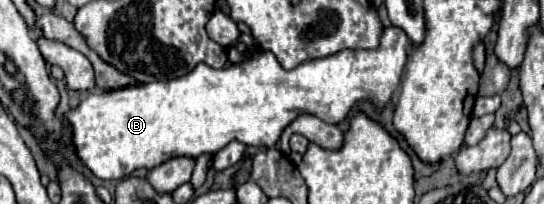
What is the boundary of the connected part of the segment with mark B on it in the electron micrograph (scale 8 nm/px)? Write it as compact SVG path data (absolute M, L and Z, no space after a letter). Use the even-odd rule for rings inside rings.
M388 27L380 37L380 47L374 51L344 49L330 57L302 63L290 71L286 71L270 51L258 51L254 59L228 69L212 69L200 63L194 71L178 79L90 93L66 117L74 127L74 147L78 157L100 179L122 179L138 167L158 167L172 157L184 155L196 159L202 153L216 153L232 139L252 147L274 147L284 127L302 113L316 115L326 123L340 123L360 99L370 99L382 109L400 83L406 65L406 45L406 33L398 27Z

